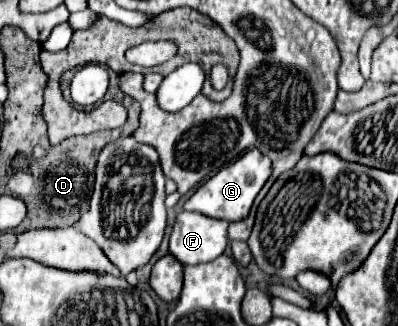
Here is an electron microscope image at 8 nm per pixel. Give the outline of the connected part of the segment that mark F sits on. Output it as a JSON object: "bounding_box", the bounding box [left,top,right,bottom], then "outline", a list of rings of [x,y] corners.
{"bounding_box":[170,212,228,266],"outline":[[[180,212],[170,234],[170,254],[184,266],[194,266],[218,258],[228,246],[228,222],[202,216],[198,212]]]}

